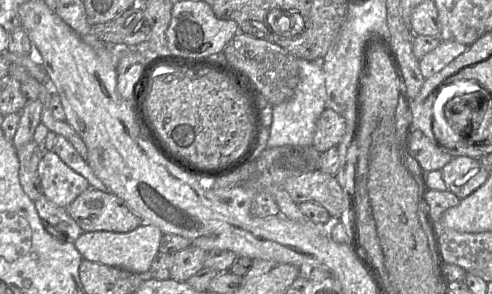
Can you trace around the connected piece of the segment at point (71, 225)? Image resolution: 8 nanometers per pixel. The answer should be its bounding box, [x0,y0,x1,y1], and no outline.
[34,195,85,242]

